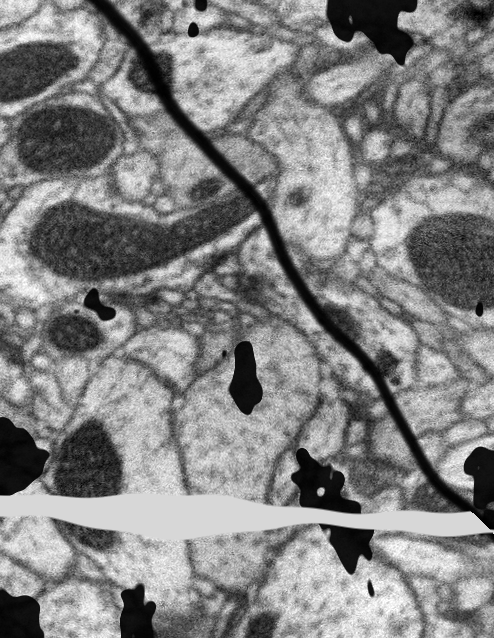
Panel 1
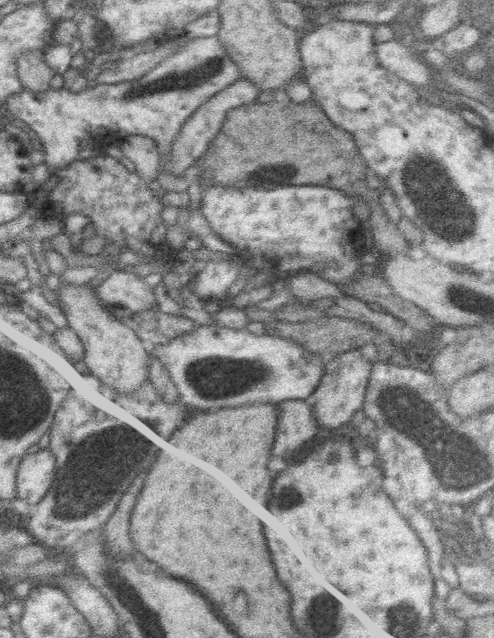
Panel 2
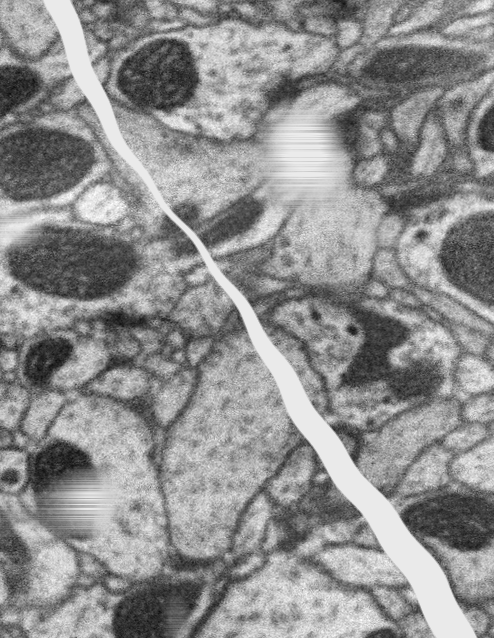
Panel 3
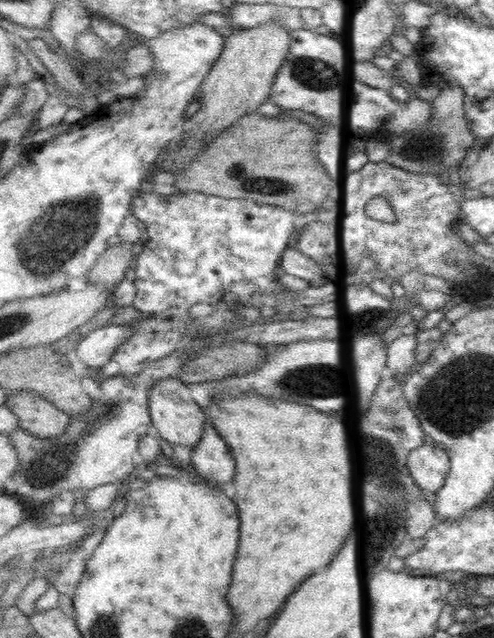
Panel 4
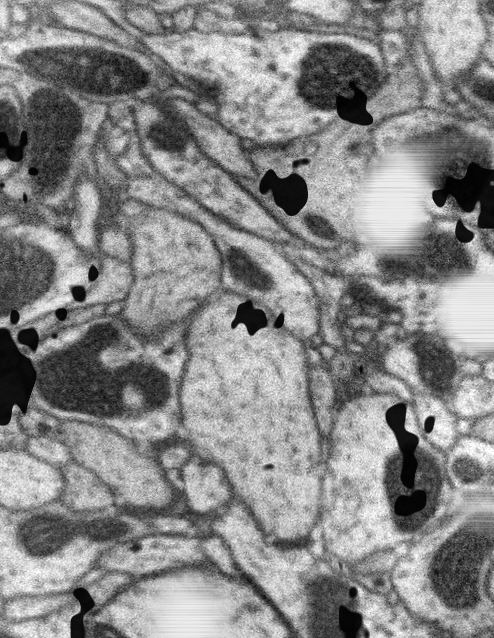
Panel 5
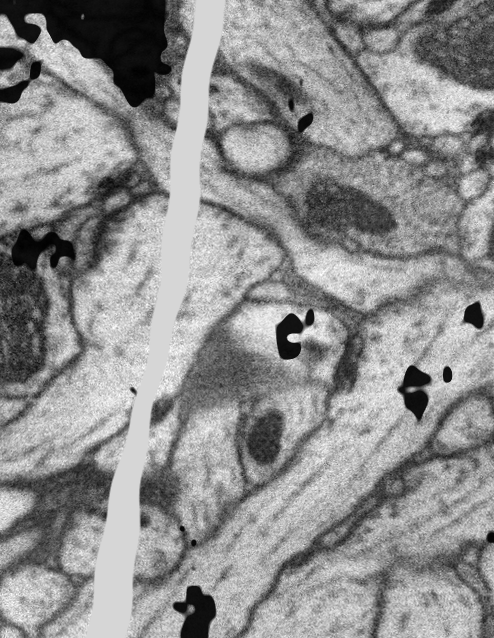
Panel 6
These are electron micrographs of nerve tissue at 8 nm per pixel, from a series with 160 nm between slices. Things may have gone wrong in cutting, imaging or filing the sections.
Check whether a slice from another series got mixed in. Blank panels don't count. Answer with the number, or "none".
6

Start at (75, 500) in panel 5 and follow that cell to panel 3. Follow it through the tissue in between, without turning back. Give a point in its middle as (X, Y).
(430, 471)

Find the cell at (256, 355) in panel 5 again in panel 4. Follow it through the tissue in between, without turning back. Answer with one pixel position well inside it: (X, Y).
(301, 492)

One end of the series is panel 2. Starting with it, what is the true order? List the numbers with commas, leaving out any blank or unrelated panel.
2, 4, 1, 3, 5

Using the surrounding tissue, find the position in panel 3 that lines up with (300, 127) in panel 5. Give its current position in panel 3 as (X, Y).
(187, 126)

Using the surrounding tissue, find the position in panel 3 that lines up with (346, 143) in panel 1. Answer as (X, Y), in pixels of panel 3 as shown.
(365, 144)

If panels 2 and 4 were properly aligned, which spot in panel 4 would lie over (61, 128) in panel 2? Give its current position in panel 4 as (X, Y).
(426, 135)

